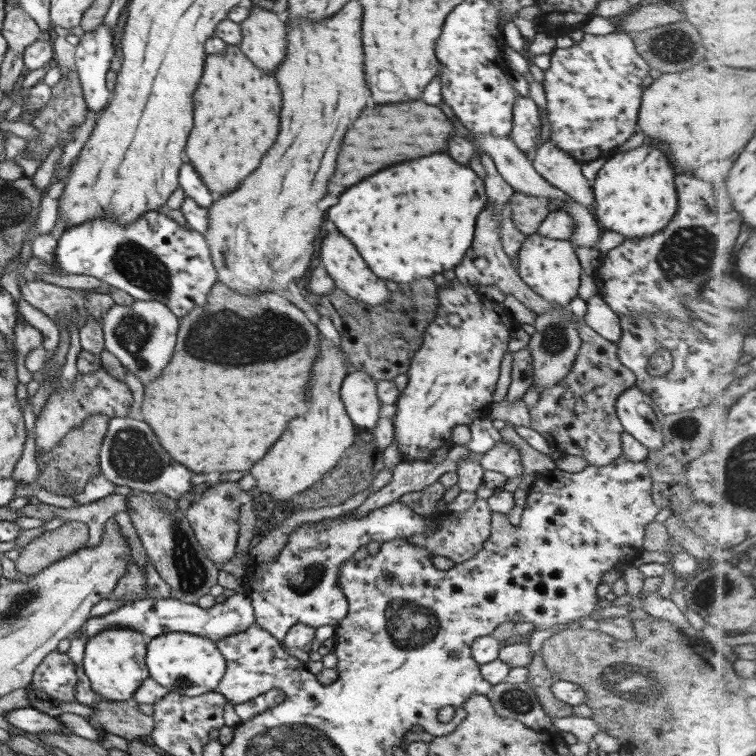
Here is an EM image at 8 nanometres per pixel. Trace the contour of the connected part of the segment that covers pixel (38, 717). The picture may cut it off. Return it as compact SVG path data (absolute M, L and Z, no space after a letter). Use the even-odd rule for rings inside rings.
M34 707L15 708L6 712L6 720L21 728L25 732L36 733L62 733L61 724L55 719L56 716L50 716Z

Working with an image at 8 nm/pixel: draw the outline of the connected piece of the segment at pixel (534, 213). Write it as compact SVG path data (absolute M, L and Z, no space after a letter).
M514 192L509 204L512 207L512 220L516 228L525 235L534 234L550 212L549 201L549 197L532 198L530 195Z

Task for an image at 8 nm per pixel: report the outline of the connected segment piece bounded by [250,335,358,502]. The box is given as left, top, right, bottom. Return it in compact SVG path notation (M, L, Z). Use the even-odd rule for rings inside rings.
M320 336L318 358L312 366L312 378L308 382L308 414L288 422L288 430L276 440L272 450L264 454L260 462L252 466L252 476L256 479L254 493L267 492L279 502L288 502L295 494L303 492L312 485L320 484L322 476L334 468L343 452L356 442L357 430L351 422L341 400L341 386L347 375L345 353L338 345ZM318 420L318 422L302 422Z

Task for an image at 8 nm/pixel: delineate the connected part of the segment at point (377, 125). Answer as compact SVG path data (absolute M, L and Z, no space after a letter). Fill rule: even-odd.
M402 102L402 104L380 104L374 108L364 108L360 118L356 118L352 128L344 136L344 142L338 154L338 164L336 164L334 176L330 178L328 194L338 196L348 186L358 184L362 178L394 162L428 156L432 152L444 152L446 142L452 134L455 135L454 124L438 105Z

